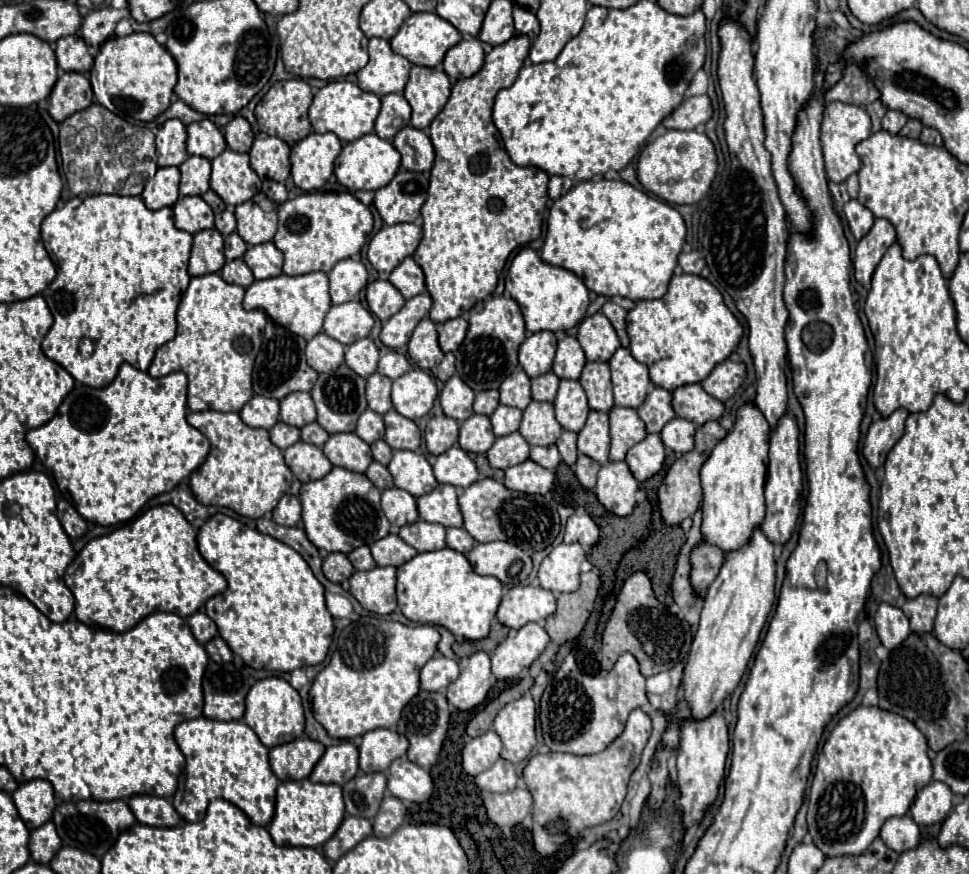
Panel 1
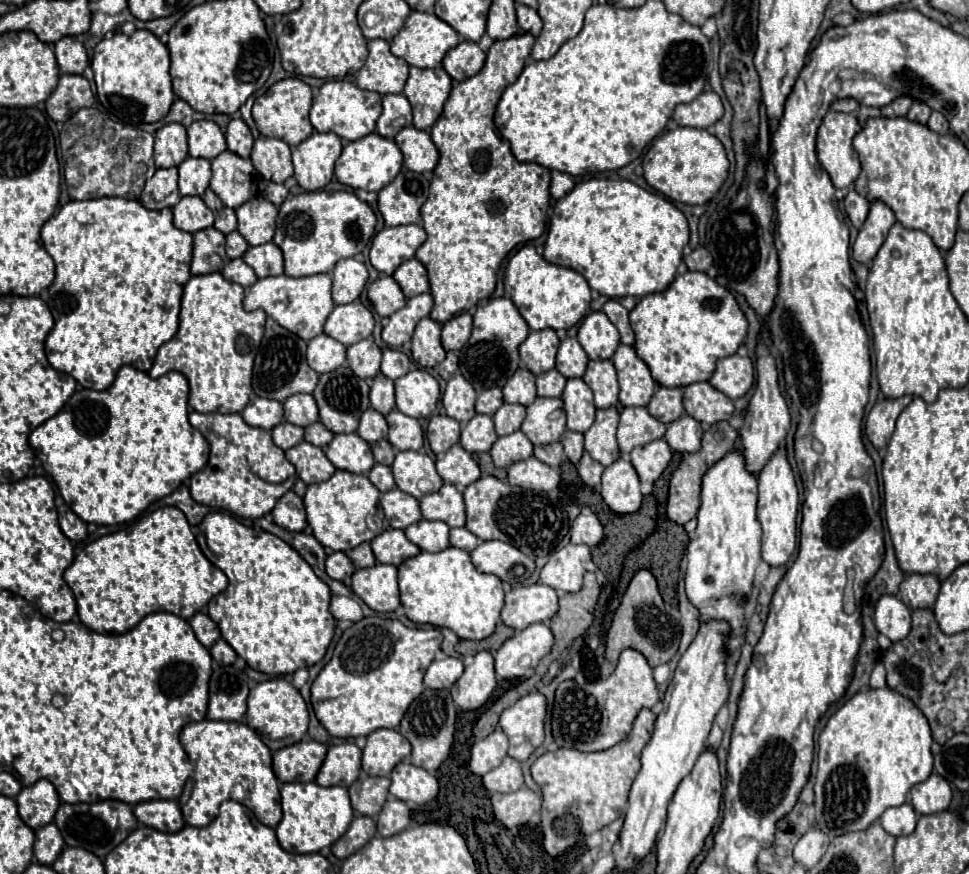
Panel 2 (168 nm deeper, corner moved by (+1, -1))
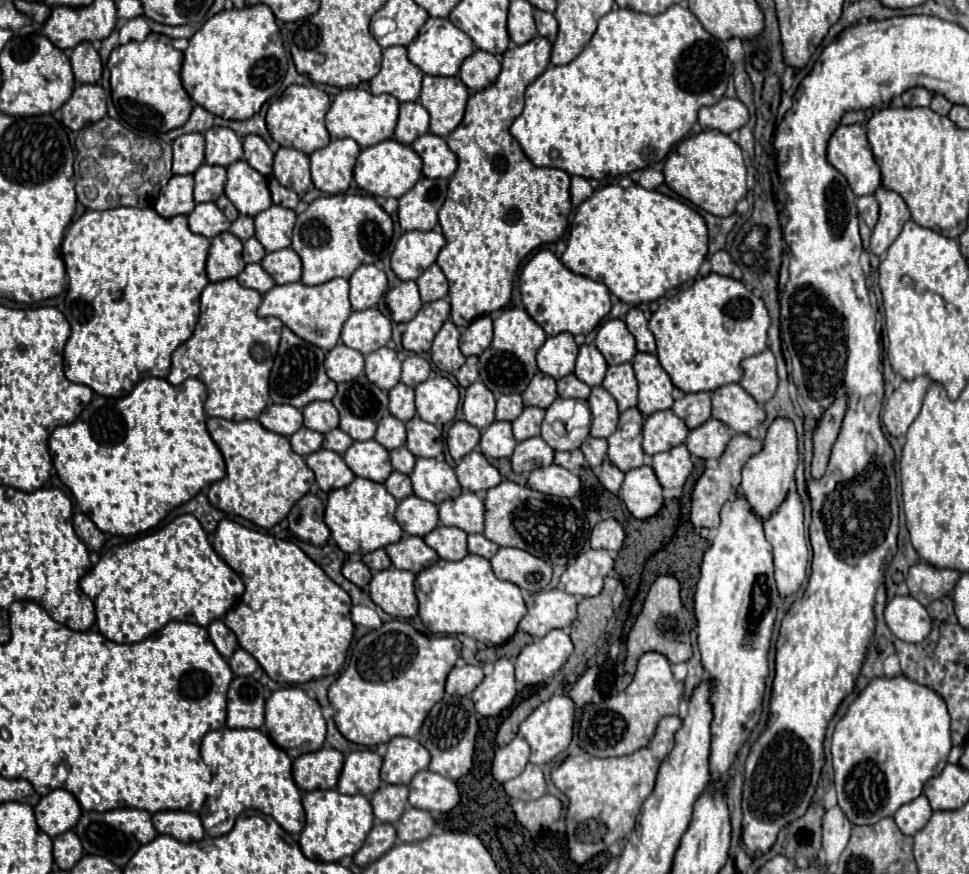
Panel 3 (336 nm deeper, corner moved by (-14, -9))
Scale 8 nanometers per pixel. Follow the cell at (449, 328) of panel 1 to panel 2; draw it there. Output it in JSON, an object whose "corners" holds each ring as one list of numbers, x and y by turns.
{"corners":[[469,312,453,316,449,322,443,324,443,332,441,332,443,348,447,352,449,350,459,350,469,340,471,328,473,328,473,320,471,320]]}

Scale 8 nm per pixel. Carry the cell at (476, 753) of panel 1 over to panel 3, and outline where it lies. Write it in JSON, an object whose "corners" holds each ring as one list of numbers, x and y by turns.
{"corners":[[518,734,508,746,498,748,492,764,492,776,498,782,508,782,516,778,530,758,530,746,522,734]]}

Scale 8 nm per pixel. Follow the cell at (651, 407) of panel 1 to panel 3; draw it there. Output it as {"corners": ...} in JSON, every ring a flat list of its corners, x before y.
{"corners":[[696,392,696,394,684,394,682,400,676,400,672,410,676,416,686,420,686,426,694,430,696,426,704,424,712,416,712,400,710,392]]}

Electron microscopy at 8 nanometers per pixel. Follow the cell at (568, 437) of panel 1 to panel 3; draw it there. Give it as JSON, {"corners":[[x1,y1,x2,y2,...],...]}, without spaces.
{"corners":[[588,436,580,448,586,456,586,462,592,466,592,468,598,468,606,456,606,450,608,450,608,442,604,438,592,438]]}

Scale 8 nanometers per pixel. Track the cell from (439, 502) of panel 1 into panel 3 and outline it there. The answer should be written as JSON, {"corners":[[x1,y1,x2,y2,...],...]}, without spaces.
{"corners":[[462,492,458,498,444,500,438,506,438,512,444,526,462,528,466,534,478,534,484,530,484,500,474,492]]}

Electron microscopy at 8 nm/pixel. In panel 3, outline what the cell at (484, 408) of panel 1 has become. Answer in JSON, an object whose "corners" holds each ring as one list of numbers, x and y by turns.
{"corners":[[512,392,512,394,504,394,498,398,498,404,496,404,496,420,516,420,518,414,524,410,522,406,522,396,518,392]]}

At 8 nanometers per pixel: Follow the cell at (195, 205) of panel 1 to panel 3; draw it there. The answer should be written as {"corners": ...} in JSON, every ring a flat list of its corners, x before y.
{"corners":[[214,202,196,204,196,208,188,214,190,230,202,234,206,238,214,238,230,228,230,220,222,214,222,210]]}

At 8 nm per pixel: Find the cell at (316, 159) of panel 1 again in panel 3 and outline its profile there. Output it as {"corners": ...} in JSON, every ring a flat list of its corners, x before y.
{"corners":[[352,138,330,140,328,146,316,150,310,156,314,186,326,194,346,192,352,182,352,170,358,154,360,146]]}

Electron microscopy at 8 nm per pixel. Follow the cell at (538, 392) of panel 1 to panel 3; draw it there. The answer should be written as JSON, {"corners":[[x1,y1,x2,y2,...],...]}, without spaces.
{"corners":[[568,374,558,380,558,396,560,398,580,398,586,400,590,396,590,386,578,380,574,374]]}

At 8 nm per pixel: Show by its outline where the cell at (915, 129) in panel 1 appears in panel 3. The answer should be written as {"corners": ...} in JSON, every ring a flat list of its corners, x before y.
{"corners":[[934,94,934,96,932,96,932,104,930,104,930,108,932,108,934,112,946,116,946,114,950,112,950,108,952,108,952,102,946,100,942,94]]}

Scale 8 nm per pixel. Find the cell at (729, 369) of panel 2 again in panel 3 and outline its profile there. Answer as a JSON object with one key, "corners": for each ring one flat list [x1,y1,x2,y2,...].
{"corners":[[770,350,750,356,742,360,742,388,758,402,764,404,770,400,778,388,778,374,776,374,776,358]]}

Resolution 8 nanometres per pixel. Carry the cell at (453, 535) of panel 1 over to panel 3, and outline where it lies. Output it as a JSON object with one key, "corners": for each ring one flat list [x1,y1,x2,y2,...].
{"corners":[[470,534,468,536,468,550,472,554,478,554,482,558,492,558,498,552,498,544,494,544,492,540,488,540,484,534]]}

